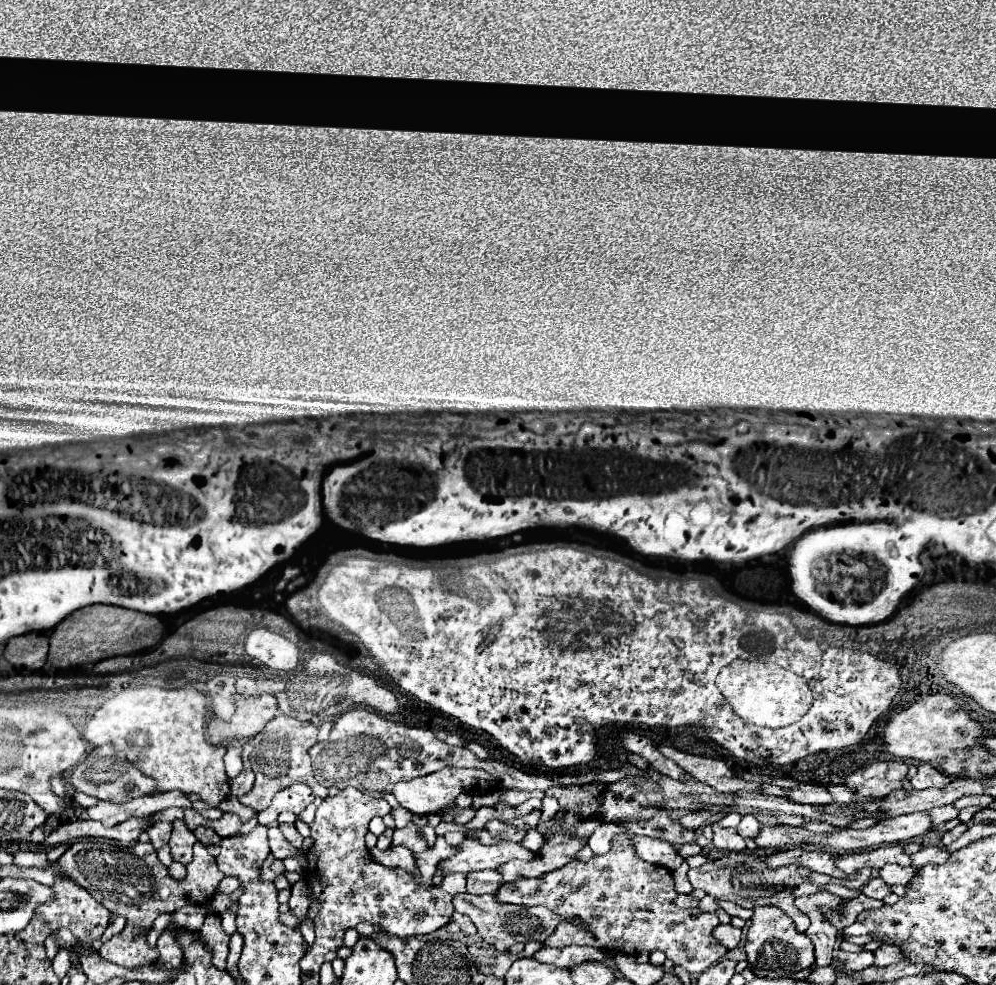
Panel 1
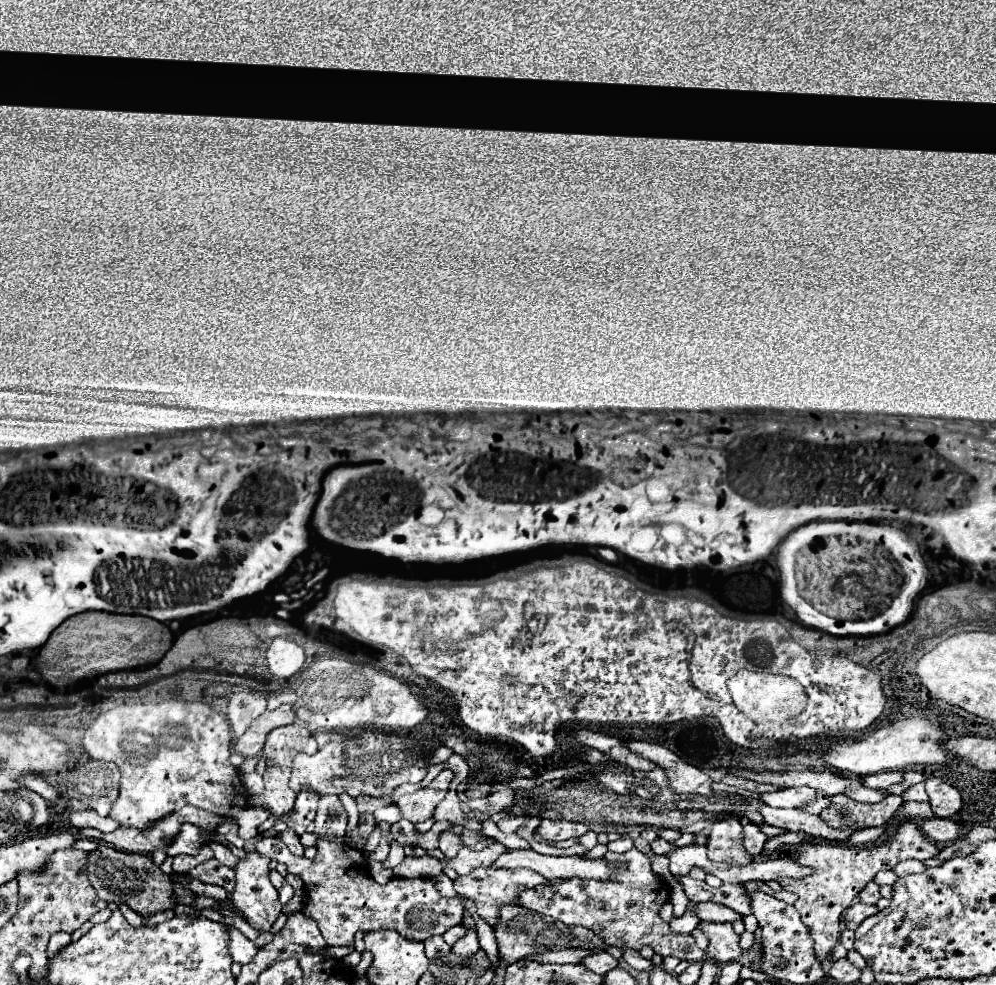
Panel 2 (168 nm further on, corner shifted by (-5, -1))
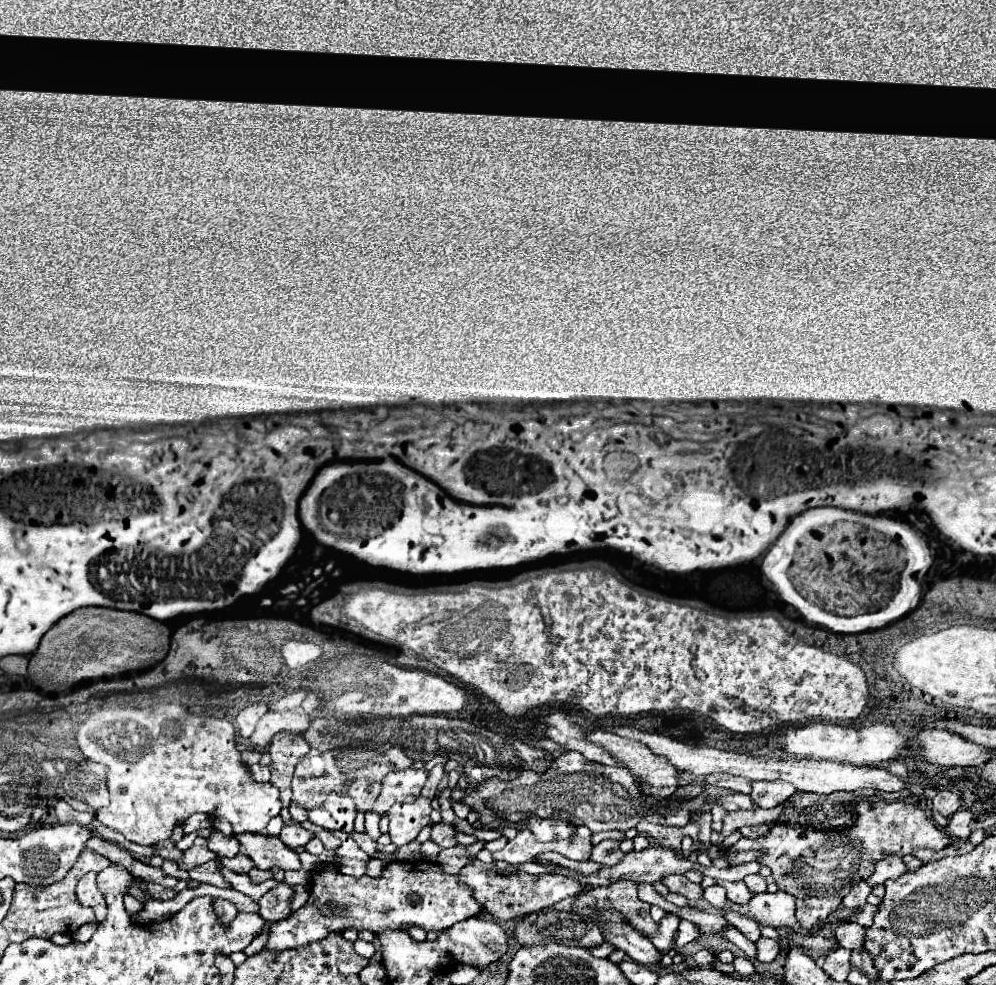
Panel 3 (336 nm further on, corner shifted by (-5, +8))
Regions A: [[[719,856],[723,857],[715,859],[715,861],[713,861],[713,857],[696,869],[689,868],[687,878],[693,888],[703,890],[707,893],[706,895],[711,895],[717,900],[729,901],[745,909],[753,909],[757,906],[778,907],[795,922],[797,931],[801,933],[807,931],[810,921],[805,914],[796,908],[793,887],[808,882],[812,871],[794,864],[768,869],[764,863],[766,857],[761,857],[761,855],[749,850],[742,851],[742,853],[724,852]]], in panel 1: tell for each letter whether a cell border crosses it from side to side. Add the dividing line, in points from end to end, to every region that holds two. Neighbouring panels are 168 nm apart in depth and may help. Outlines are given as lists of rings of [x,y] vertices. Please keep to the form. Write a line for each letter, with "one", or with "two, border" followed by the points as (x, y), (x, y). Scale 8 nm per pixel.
A: one

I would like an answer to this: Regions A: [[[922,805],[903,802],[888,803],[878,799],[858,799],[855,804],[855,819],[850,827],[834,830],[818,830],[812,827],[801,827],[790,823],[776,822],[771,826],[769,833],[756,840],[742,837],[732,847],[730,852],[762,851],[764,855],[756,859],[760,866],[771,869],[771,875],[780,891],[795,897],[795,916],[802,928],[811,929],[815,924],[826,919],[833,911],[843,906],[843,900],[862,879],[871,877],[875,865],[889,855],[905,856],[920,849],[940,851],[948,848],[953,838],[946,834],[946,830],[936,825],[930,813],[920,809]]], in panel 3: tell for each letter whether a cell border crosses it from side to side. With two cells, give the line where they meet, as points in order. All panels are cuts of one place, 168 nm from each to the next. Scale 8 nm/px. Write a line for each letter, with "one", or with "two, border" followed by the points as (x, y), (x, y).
A: one

